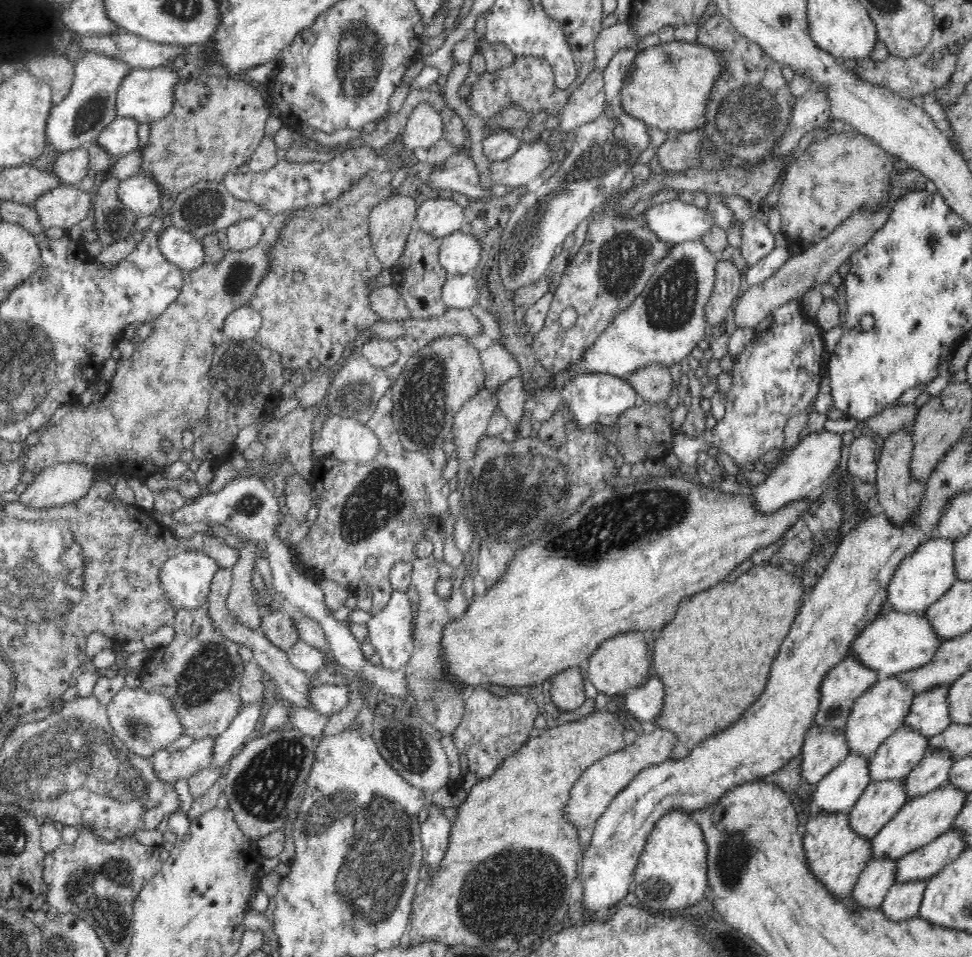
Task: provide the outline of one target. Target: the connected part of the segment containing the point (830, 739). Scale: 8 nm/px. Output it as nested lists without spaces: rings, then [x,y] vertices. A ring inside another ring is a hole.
[[[813,725],[807,730],[800,752],[800,776],[808,784],[817,785],[821,778],[849,756],[843,732],[844,730],[822,729]]]

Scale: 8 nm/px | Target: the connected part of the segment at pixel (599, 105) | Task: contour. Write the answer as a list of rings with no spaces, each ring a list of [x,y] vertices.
[[[595,68],[580,86],[574,88],[564,111],[559,116],[559,128],[548,133],[546,141],[551,150],[560,150],[564,139],[573,129],[598,118],[604,111],[605,103],[603,72],[600,68]]]

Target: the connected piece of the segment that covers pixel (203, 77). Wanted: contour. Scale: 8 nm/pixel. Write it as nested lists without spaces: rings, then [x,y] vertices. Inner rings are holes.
[[[203,72],[195,80],[178,83],[174,88],[174,108],[164,118],[150,123],[150,140],[141,148],[141,168],[166,197],[174,197],[198,181],[221,181],[227,172],[247,166],[265,137],[264,126],[270,118],[269,104],[245,77]]]

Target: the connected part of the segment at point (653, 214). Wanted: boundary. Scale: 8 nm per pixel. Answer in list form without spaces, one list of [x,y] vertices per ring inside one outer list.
[[[688,198],[664,201],[643,213],[649,232],[655,234],[664,244],[686,242],[688,239],[702,239],[714,224],[707,209],[695,206]]]

